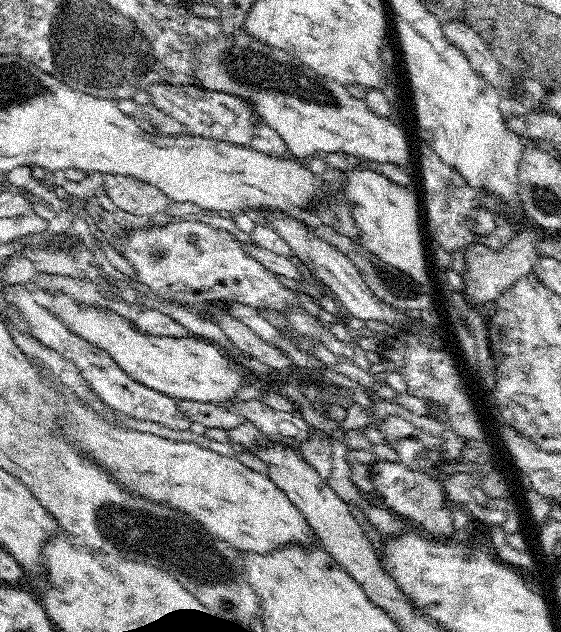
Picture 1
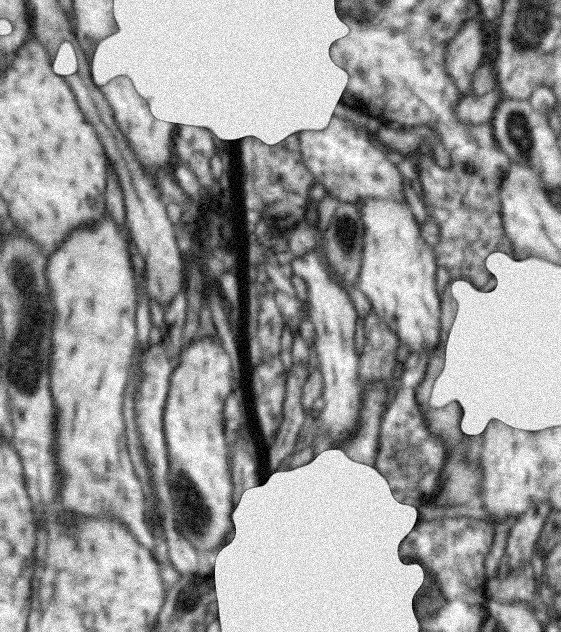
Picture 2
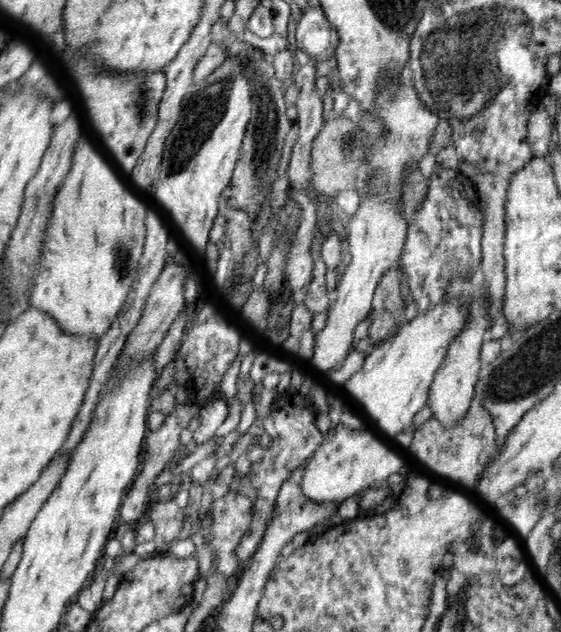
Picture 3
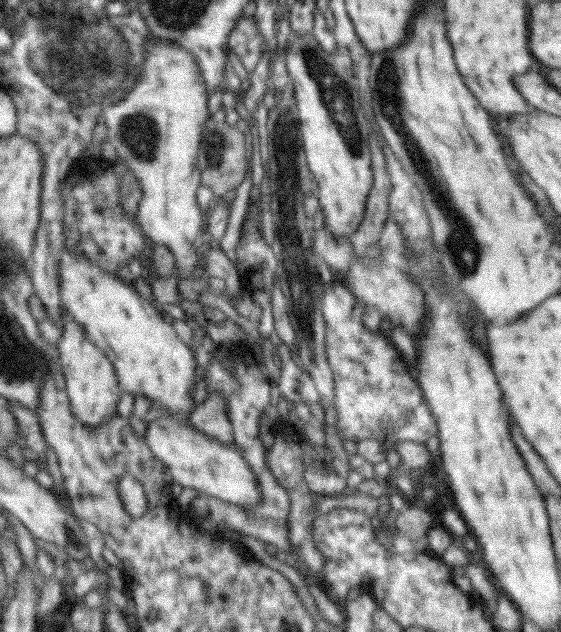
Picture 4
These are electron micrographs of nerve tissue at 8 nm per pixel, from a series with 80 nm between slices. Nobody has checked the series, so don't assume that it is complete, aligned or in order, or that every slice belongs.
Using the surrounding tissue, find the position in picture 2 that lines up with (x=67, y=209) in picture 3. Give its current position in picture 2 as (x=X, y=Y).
(x=53, y=365)

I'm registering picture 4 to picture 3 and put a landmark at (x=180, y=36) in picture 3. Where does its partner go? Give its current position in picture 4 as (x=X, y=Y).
(x=359, y=29)

